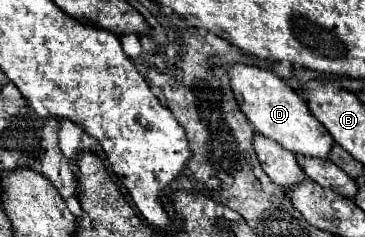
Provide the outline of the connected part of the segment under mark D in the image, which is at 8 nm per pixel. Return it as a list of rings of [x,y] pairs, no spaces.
[[[234,64],[234,66],[230,66],[228,74],[230,74],[232,92],[240,104],[240,110],[246,114],[248,122],[252,124],[252,128],[258,134],[278,142],[282,148],[290,150],[298,158],[310,156],[310,158],[326,160],[330,156],[334,138],[312,116],[306,102],[284,80],[280,80],[270,70],[264,70],[258,66],[248,66],[248,64]]]

